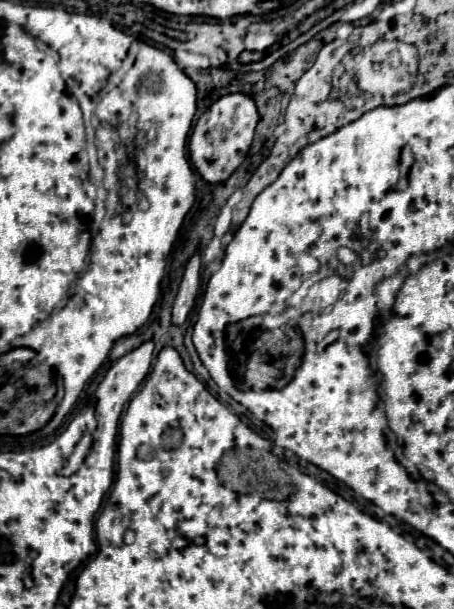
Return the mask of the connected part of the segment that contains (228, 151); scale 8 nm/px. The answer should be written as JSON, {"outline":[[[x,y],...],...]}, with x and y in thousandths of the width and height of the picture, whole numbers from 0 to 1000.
{"outline":[[[513,153],[478,163],[430,202],[421,228],[416,228],[416,258],[430,278],[456,300],[491,300],[509,291],[509,284],[535,268],[553,232],[557,215],[570,199],[566,176],[553,159],[535,153]]]}

